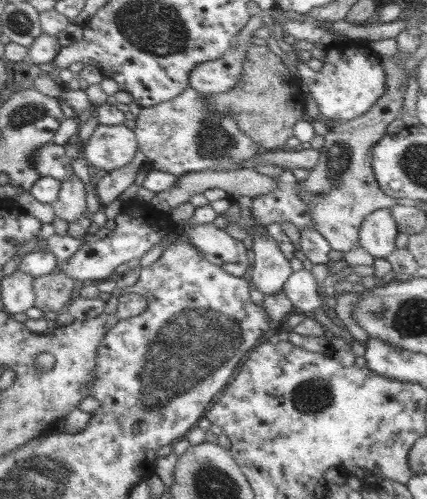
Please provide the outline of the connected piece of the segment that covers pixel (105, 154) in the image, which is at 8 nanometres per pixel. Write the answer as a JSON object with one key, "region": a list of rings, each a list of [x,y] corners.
{"region":[[[99,124],[83,147],[90,166],[106,172],[128,166],[138,152],[135,132],[124,125]]]}

